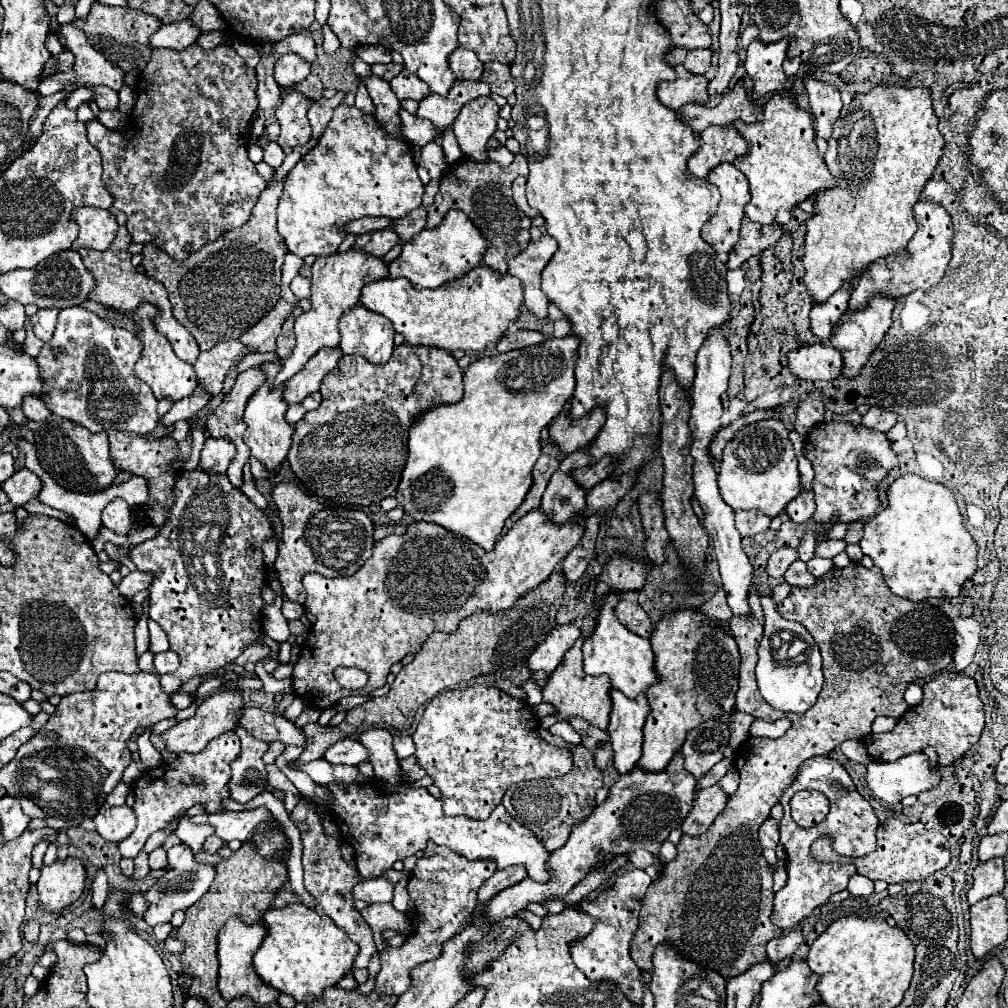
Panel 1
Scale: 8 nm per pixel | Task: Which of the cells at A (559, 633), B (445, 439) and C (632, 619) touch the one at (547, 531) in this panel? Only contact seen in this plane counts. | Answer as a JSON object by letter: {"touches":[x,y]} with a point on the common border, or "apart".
{"A":"apart","B":{"touches":[461,534]},"C":"apart"}

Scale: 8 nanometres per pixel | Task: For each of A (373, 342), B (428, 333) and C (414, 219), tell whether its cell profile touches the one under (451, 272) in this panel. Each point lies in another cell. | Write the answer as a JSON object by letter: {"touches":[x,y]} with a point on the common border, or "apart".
{"A":"apart","B":{"touches":[438,286]},"C":{"touches":[413,235]}}

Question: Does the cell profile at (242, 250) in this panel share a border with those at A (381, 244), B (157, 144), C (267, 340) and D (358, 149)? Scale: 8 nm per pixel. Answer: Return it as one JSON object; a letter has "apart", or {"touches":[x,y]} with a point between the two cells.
{"A":"apart","B":{"touches":[210,240]},"C":{"touches":[259,319]},"D":{"touches":[276,218]}}

